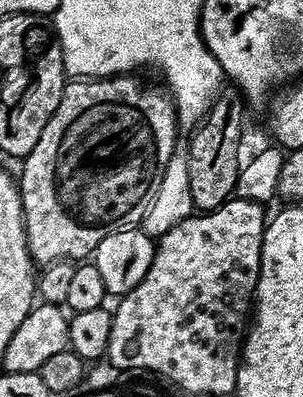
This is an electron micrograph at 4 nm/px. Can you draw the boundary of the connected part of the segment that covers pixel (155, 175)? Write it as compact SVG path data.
M118 75L100 79L70 80L59 99L59 107L55 107L55 115L51 115L51 119L47 119L47 127L43 127L43 135L39 135L39 143L35 143L35 147L24 157L22 165L25 166L21 169L21 177L19 173L19 188L21 190L21 206L25 216L25 238L29 253L38 266L44 267L53 261L88 258L92 254L93 248L116 229L140 226L147 207L155 199L155 191L159 191L159 183L167 171L167 163L178 148L177 129L179 130L179 122L177 110L170 94L160 84L158 84L159 86L152 85L151 82L140 81L137 77L140 76Z

